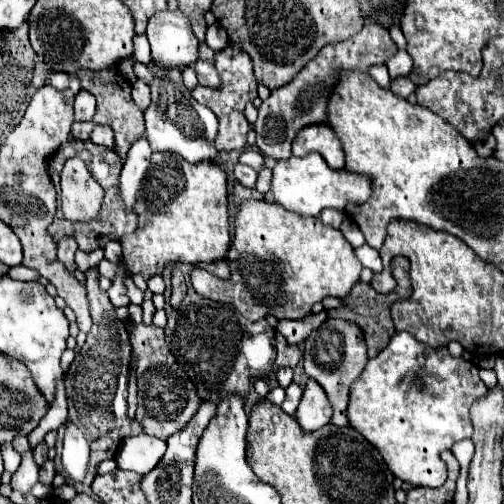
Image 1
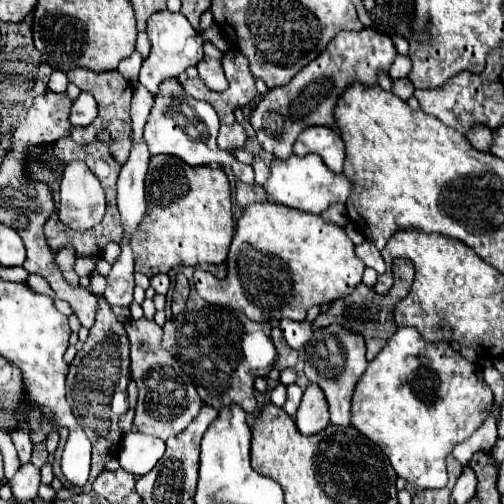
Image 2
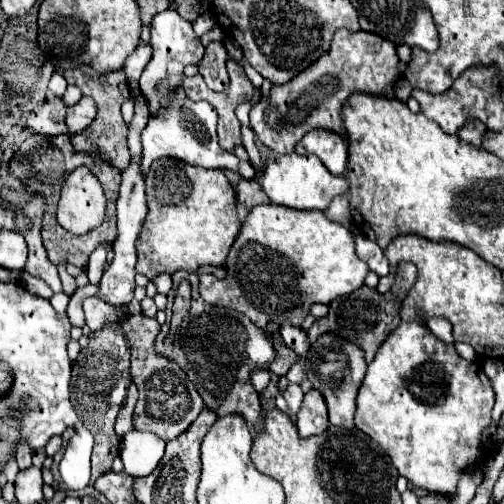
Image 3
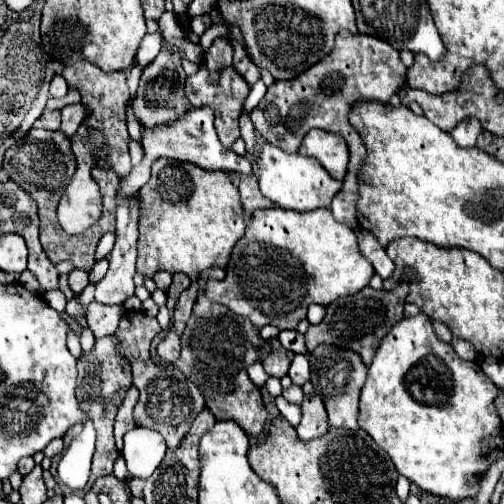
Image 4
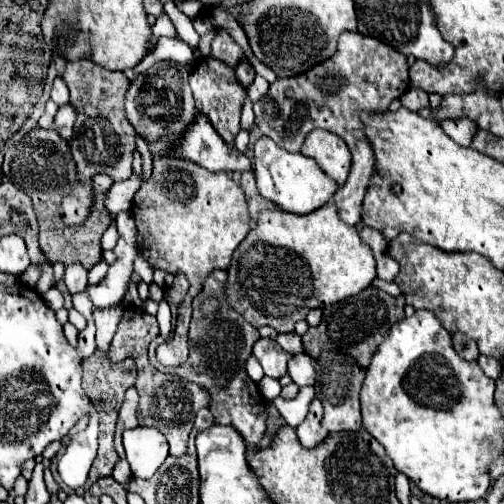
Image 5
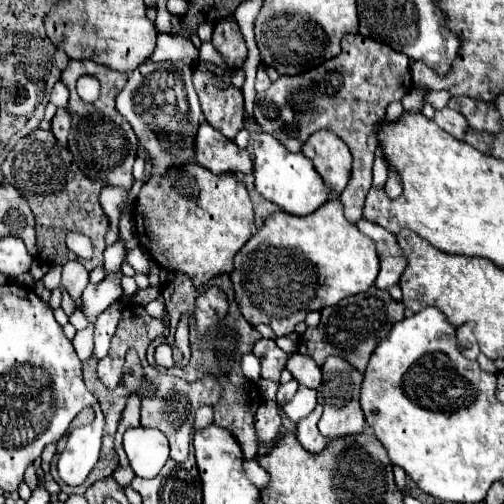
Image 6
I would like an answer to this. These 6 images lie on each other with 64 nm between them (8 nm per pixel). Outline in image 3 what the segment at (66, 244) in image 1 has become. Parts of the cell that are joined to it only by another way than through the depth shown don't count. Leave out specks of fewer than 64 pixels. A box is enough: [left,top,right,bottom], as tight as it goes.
[58,264,76,296]

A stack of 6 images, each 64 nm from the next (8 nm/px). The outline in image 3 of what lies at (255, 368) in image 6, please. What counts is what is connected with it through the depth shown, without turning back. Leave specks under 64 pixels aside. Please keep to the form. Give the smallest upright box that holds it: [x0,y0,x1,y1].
[252,368,270,392]

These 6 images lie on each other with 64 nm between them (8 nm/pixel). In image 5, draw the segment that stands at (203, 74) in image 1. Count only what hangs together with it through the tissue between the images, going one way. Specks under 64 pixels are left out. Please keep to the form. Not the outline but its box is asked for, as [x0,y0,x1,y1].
[212,28,246,68]

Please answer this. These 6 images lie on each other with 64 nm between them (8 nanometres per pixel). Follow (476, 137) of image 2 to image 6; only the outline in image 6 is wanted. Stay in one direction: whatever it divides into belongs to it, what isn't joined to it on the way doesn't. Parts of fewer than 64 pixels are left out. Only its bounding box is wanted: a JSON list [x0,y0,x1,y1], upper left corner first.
[434,106,468,138]

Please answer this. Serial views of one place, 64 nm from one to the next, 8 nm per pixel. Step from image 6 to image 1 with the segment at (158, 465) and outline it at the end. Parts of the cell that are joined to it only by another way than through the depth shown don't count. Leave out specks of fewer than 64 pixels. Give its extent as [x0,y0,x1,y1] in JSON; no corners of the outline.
[116,434,166,476]

